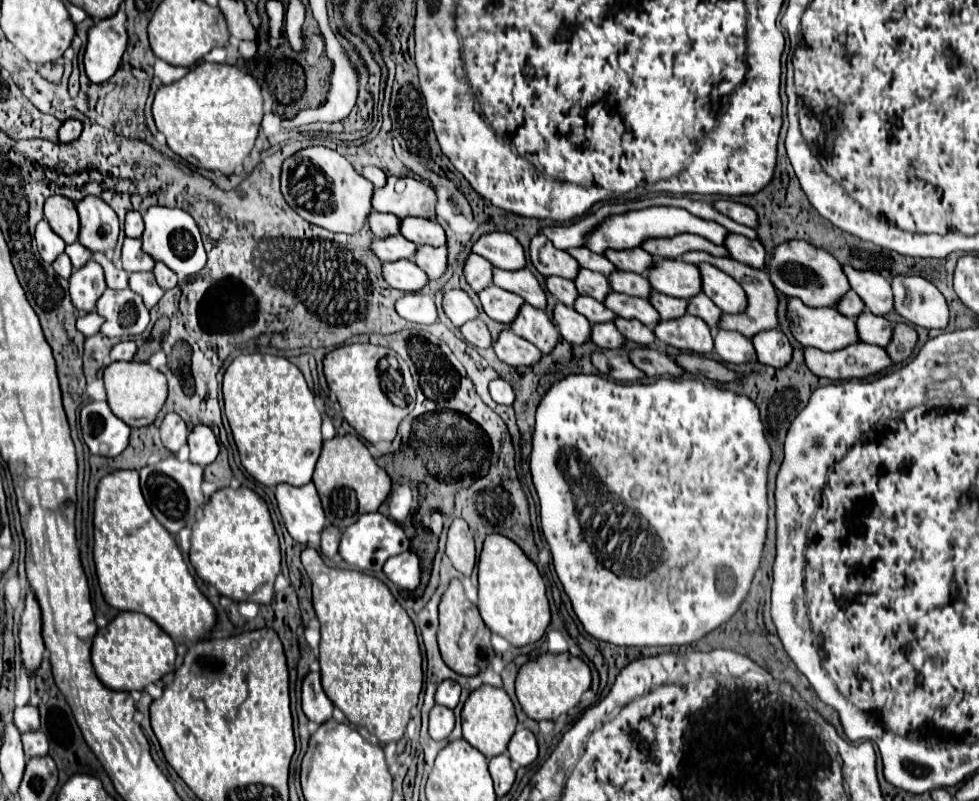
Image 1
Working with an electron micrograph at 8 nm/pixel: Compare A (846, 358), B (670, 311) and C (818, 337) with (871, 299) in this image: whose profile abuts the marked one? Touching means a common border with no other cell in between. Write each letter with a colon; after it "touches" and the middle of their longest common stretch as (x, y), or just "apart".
A: apart
B: apart
C: apart

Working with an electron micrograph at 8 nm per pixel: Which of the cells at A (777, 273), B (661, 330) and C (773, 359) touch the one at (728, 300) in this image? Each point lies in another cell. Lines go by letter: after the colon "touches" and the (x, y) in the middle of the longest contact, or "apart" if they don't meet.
A: apart
B: apart
C: apart

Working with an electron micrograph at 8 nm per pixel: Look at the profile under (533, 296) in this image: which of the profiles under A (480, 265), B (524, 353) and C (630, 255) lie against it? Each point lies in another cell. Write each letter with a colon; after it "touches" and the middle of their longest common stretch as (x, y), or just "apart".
A: touches (492, 275)
B: apart
C: apart

